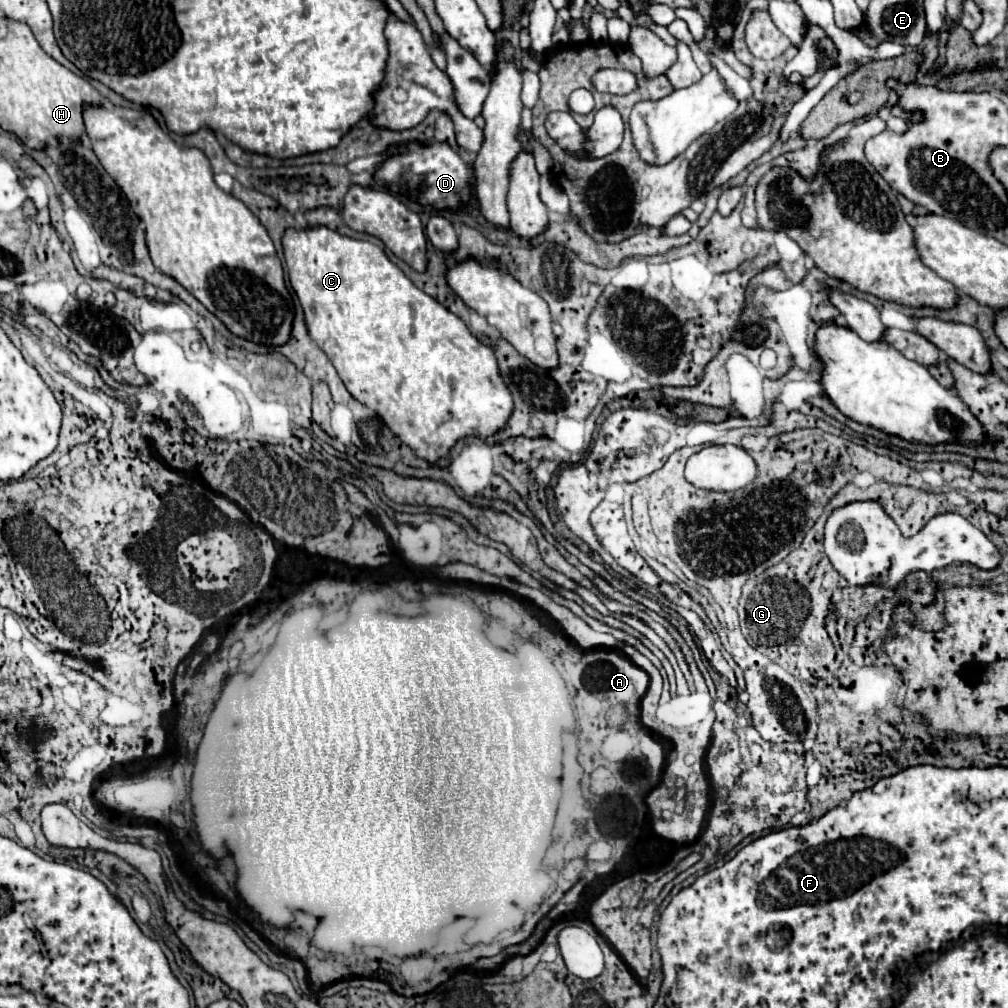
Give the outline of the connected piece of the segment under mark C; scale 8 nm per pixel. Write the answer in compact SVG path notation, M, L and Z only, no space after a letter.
M308 226L304 230L296 230L296 228L286 228L284 236L282 236L282 248L284 248L284 258L286 258L286 268L288 268L288 278L290 284L302 304L304 310L304 320L308 326L308 334L312 336L312 340L326 352L326 356L330 358L330 362L334 364L334 368L338 370L346 390L362 404L366 404L370 410L374 410L388 426L390 430L404 442L408 444L416 456L428 460L428 462L436 462L440 456L446 456L450 452L450 448L454 446L454 442L462 436L478 436L478 438L488 438L490 434L494 434L496 430L500 430L508 416L512 414L512 396L506 390L504 380L498 374L498 366L496 366L496 356L492 352L490 346L478 342L468 326L450 310L446 310L442 304L438 304L434 298L430 298L428 294L424 294L420 288L416 288L406 276L404 272L392 264L388 260L388 256L384 254L384 250L372 242L366 240L354 240L354 238L346 238L342 234L338 234L336 230L330 230L328 226Z

